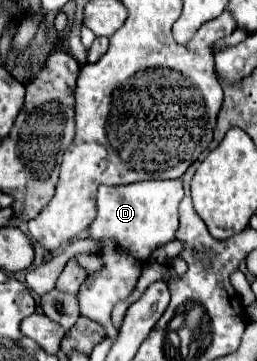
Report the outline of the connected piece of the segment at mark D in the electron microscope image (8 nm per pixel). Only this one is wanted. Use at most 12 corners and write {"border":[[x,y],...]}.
{"border":[[182,178],[98,188],[102,268],[80,314],[116,340],[112,308],[178,232]]}

